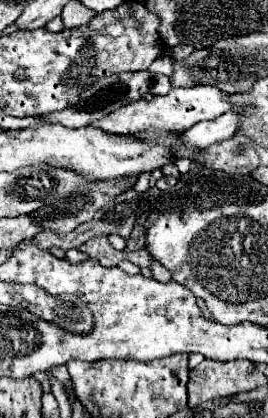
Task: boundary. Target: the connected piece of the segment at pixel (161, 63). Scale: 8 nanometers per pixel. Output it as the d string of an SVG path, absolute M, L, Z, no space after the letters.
M158 56L158 58L154 60L154 64L150 64L150 72L158 72L158 74L170 76L170 74L172 74L170 58L168 58L168 56Z

